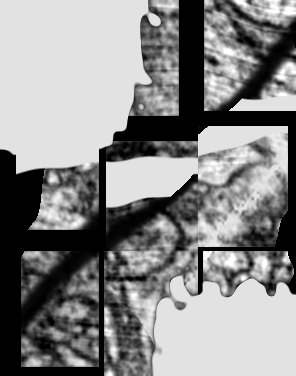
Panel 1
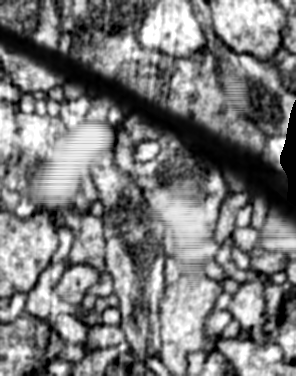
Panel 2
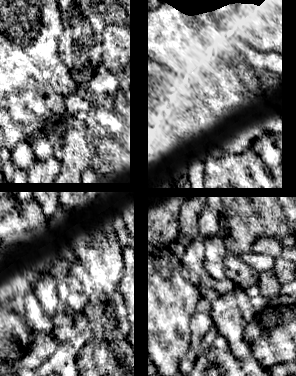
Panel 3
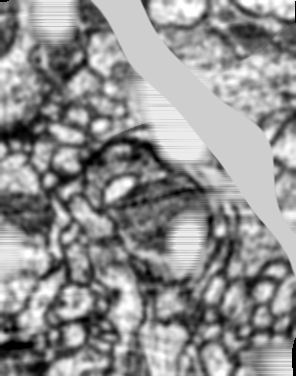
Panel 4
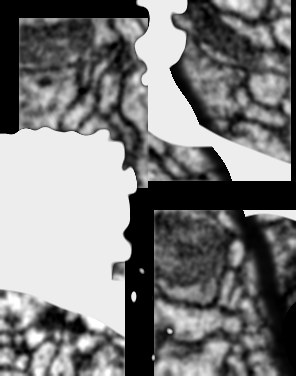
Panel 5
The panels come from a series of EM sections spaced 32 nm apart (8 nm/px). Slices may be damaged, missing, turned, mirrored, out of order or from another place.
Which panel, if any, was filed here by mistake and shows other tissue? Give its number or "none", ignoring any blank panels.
none

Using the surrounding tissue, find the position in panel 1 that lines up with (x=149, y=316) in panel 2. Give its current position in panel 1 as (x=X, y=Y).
(x=141, y=361)

